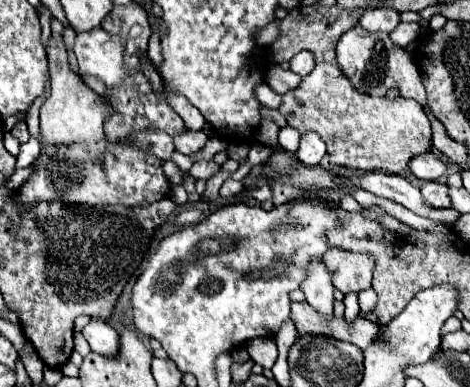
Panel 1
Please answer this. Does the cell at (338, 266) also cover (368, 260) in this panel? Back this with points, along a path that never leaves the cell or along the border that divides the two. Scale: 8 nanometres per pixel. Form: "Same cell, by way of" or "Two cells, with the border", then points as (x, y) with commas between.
Same cell, by way of (353, 267)

